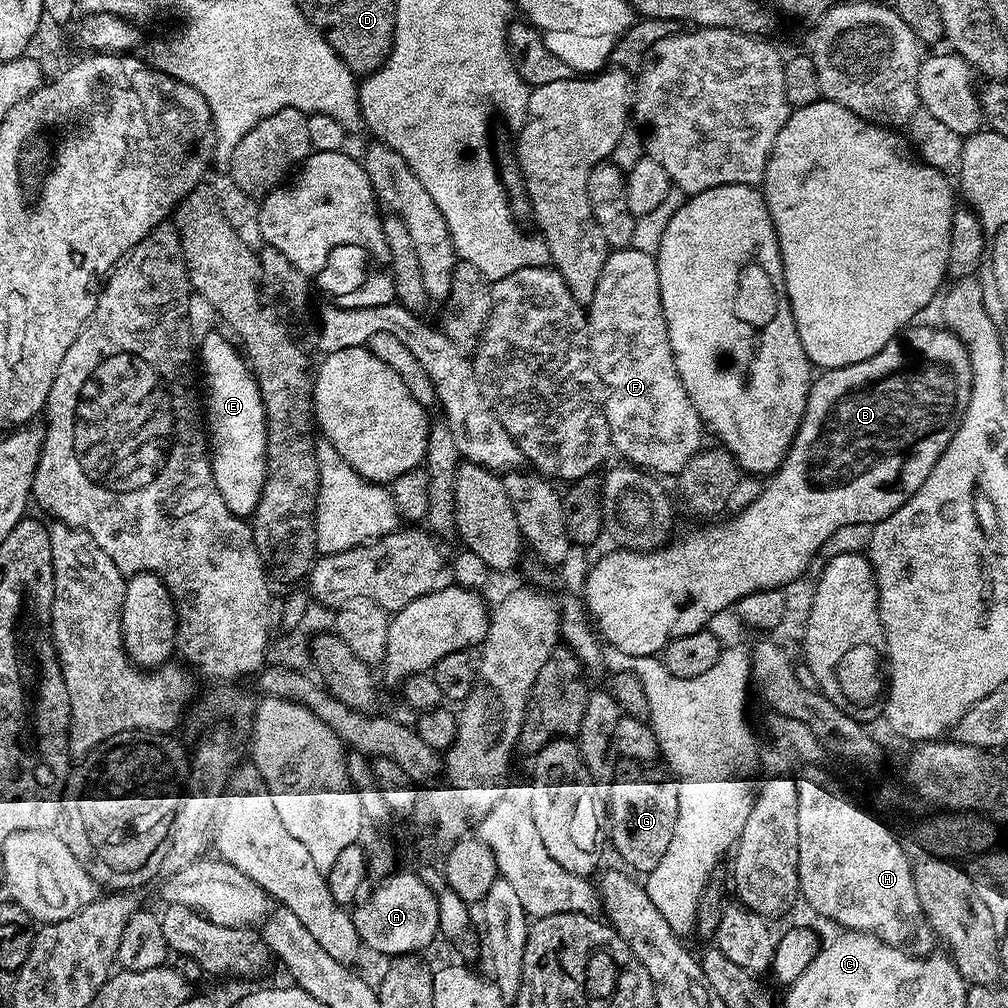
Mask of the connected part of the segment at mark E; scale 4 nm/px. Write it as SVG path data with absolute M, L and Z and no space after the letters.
M208 332L204 341L198 344L198 364L204 367L202 380L208 383L208 400L206 396L206 436L210 441L212 473L218 486L218 494L222 494L222 502L230 506L236 516L251 517L258 506L258 498L264 485L264 455L266 454L266 418L260 391L256 385L248 361L241 349L227 335L220 332Z

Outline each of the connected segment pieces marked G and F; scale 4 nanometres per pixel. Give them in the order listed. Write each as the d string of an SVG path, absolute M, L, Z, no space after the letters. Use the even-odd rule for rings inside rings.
M624 776L607 785L606 824L612 827L612 848L629 864L627 867L633 873L652 872L654 866L662 862L662 854L666 854L666 846L670 846L670 838L674 838L674 826L678 822L678 783L675 779L667 779Z
M631 246L609 251L602 266L602 274L598 274L594 298L586 306L586 315L588 349L592 352L592 360L596 363L606 393L603 406L612 435L612 448L620 451L628 459L625 461L629 465L661 477L675 477L682 466L690 462L694 453L700 451L702 425L698 410L694 410L694 402L690 402L686 386L682 386L682 378L676 369L676 359L662 310L656 257Z

